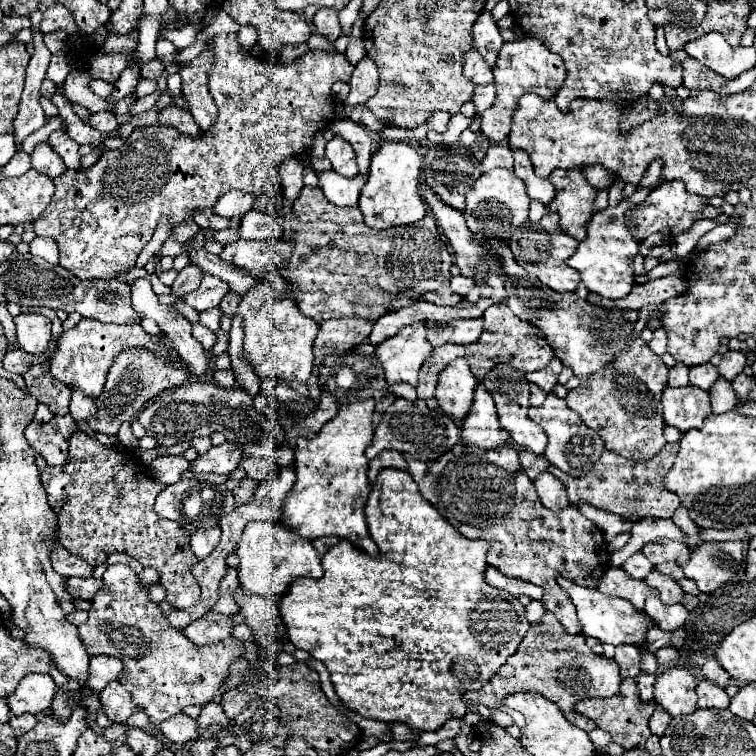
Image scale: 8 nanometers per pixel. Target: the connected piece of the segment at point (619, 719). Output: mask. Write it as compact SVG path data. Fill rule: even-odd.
M623 678L619 694L615 694L611 698L585 698L585 700L581 700L581 702L575 704L575 712L579 712L579 714L587 716L589 720L593 720L597 724L597 728L601 728L601 730L605 730L605 732L611 734L611 738L613 738L615 744L619 744L625 750L629 750L629 748L643 746L645 740L651 736L649 718L651 718L655 706L657 706L655 700L641 702L635 678Z

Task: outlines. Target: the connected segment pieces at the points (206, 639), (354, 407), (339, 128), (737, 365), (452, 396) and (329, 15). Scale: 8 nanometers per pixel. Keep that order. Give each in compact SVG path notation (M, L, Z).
M207 612L199 620L191 622L183 634L197 646L217 644L233 636L233 622L229 616L223 616L219 612Z
M369 398L367 402L357 402L357 404L349 404L343 406L335 418L331 418L327 424L323 424L323 428L319 430L319 434L315 438L297 438L297 446L295 446L295 474L297 480L291 488L291 492L283 498L281 504L281 518L279 522L283 526L287 526L289 530L293 530L295 534L299 534L301 538L307 540L315 540L315 538L323 538L323 536L339 536L349 540L355 548L367 552L369 556L379 556L377 544L371 540L367 524L365 524L365 500L371 492L369 480L367 480L367 466L369 460L365 458L365 448L373 442L373 424L371 424L371 416L375 412L375 400Z
M335 120L331 124L331 128L353 146L353 150L357 152L359 170L367 172L369 160L371 160L371 136L369 136L369 132L361 124L355 124L353 120Z
M725 352L723 358L721 358L721 364L719 364L719 374L725 378L725 380L733 380L739 372L743 372L747 364L747 356L743 352Z
M457 358L449 362L439 372L439 382L435 388L435 398L439 402L439 408L445 414L461 420L471 408L475 386L477 386L477 380L471 374L465 358Z
M321 8L315 18L313 18L313 24L315 24L315 32L325 36L329 42L335 42L341 34L341 26L339 26L339 18L337 18L337 12L335 10L327 10L327 8Z

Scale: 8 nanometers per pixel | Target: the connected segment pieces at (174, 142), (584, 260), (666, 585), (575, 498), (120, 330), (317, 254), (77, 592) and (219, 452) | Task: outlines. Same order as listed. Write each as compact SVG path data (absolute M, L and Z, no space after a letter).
M235 34L215 36L215 66L211 68L209 94L217 104L217 118L211 132L199 138L185 136L173 126L143 126L127 138L125 148L105 150L99 162L83 170L67 170L53 179L55 192L45 212L33 222L39 236L49 236L59 244L59 264L73 272L79 280L103 278L111 280L119 272L135 266L143 246L151 240L157 220L167 216L173 226L191 220L193 210L211 208L219 194L241 190L253 196L269 196L269 208L283 206L283 188L279 166L285 158L293 156L305 162L311 156L313 136L335 120L335 104L331 86L337 80L349 80L355 66L345 54L329 54L323 50L307 52L289 64L265 64L259 58L243 52Z
M659 160L651 162L645 176L629 200L621 200L615 208L607 206L605 210L597 212L587 226L587 238L583 242L579 242L579 248L575 250L575 254L571 258L567 258L567 266L571 266L573 270L579 272L581 282L591 292L597 292L597 294L611 298L611 300L625 298L631 292L633 278L635 278L633 256L639 252L639 242L629 234L627 226L625 226L625 212L631 206L641 204L655 188L655 182L661 180L661 170L663 170L661 166L663 166L663 162L659 162Z
M653 570L653 572L647 576L645 582L647 582L651 588L659 590L659 598L661 598L663 604L677 604L677 602L681 602L683 596L685 596L685 592L681 590L679 582L675 582L673 578L667 578L665 574L659 574L657 570Z
M667 444L651 462L627 462L623 456L605 450L597 460L595 468L581 478L571 478L569 474L557 470L555 466L549 466L549 472L563 482L571 504L589 502L595 508L607 510L631 522L637 522L645 516L671 518L673 512L679 508L679 498L663 488L663 476L667 476L667 472L671 470L677 450L679 444Z
M81 320L75 328L67 330L61 340L59 340L59 348L53 356L53 360L49 362L51 374L61 380L63 384L67 384L69 388L81 388L87 396L97 398L103 392L105 386L105 378L107 372L111 368L111 364L115 362L117 354L131 350L131 348L147 348L151 352L155 352L159 358L163 358L169 366L173 368L187 368L187 362L183 362L179 356L173 356L167 346L163 346L163 338L161 336L151 336L147 334L139 322L127 322L127 324L103 324L103 322L95 322L95 320Z
M305 186L301 196L293 202L291 214L277 218L283 240L293 240L293 252L287 266L281 270L281 276L291 284L291 300L295 300L297 308L311 316L317 324L343 318L343 316L359 316L371 322L383 316L383 306L387 306L387 298L391 294L407 294L407 298L419 298L421 292L413 290L399 290L397 284L403 282L419 282L425 278L435 278L441 284L449 282L449 268L453 264L453 254L449 250L447 238L439 232L437 222L431 214L415 222L415 226L399 226L395 230L371 230L363 226L361 214L351 208L339 208L327 202L325 194L319 188Z
M69 578L67 580L67 590L73 598L77 600L93 600L93 596L99 592L103 586L103 580L97 578Z
M223 442L221 446L211 446L211 450L203 456L197 456L197 460L193 460L191 470L193 472L215 472L215 474L225 474L229 476L239 462L243 460L243 452L231 444L231 442Z

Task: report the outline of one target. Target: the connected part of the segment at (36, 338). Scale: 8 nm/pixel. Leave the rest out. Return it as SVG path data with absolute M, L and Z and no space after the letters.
M19 314L15 316L17 338L21 350L29 354L43 354L51 340L51 320L43 314Z

